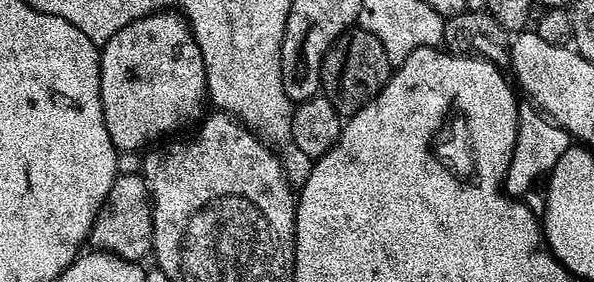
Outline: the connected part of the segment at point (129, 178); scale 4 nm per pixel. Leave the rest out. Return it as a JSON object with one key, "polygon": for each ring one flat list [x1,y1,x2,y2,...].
{"polygon":[[121,173,114,180,110,192,104,198,102,208,92,225,90,242,97,251,117,254,128,262,140,262,153,253,152,245,152,199,148,183,139,173]]}

